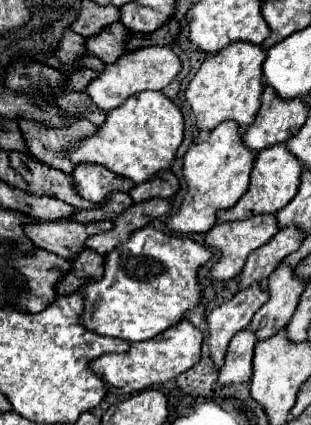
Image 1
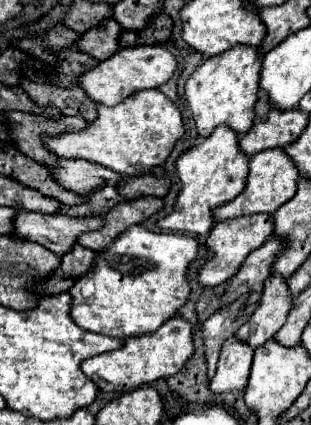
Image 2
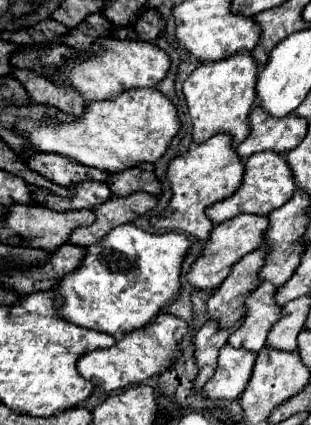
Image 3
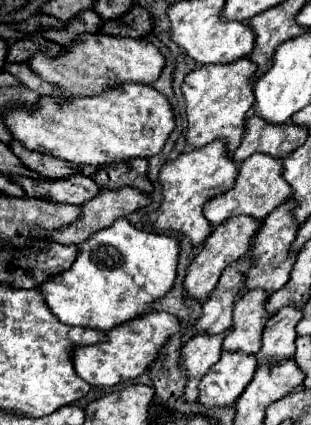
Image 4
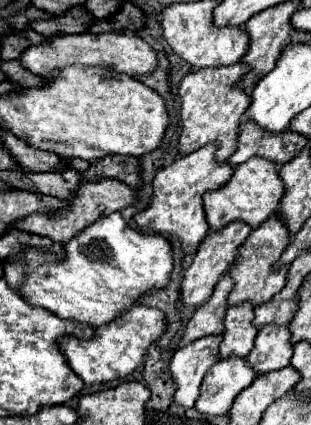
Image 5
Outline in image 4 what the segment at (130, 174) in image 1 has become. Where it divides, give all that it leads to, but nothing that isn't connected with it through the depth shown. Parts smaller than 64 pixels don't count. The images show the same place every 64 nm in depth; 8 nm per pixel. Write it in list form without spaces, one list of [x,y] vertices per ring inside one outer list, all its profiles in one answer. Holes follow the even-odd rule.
[[[124,84],[98,96],[72,98],[68,102],[40,98],[36,110],[14,108],[4,116],[4,122],[14,140],[26,148],[52,154],[76,166],[90,164],[96,168],[160,154],[176,126],[166,96],[146,84]]]

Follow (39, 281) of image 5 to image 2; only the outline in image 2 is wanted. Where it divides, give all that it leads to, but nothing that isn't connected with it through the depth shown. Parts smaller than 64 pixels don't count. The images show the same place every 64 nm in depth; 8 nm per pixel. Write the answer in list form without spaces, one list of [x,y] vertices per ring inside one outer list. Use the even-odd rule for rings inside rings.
[[[132,226],[124,234],[120,234],[106,250],[98,252],[94,260],[94,270],[86,276],[78,278],[76,284],[70,288],[72,294],[72,318],[74,322],[96,334],[114,336],[114,338],[130,338],[130,336],[144,336],[156,332],[168,318],[174,318],[176,312],[188,302],[190,284],[188,284],[188,266],[198,260],[206,258],[206,248],[202,248],[192,236],[186,234],[172,234],[172,232],[150,232],[144,226]]]

